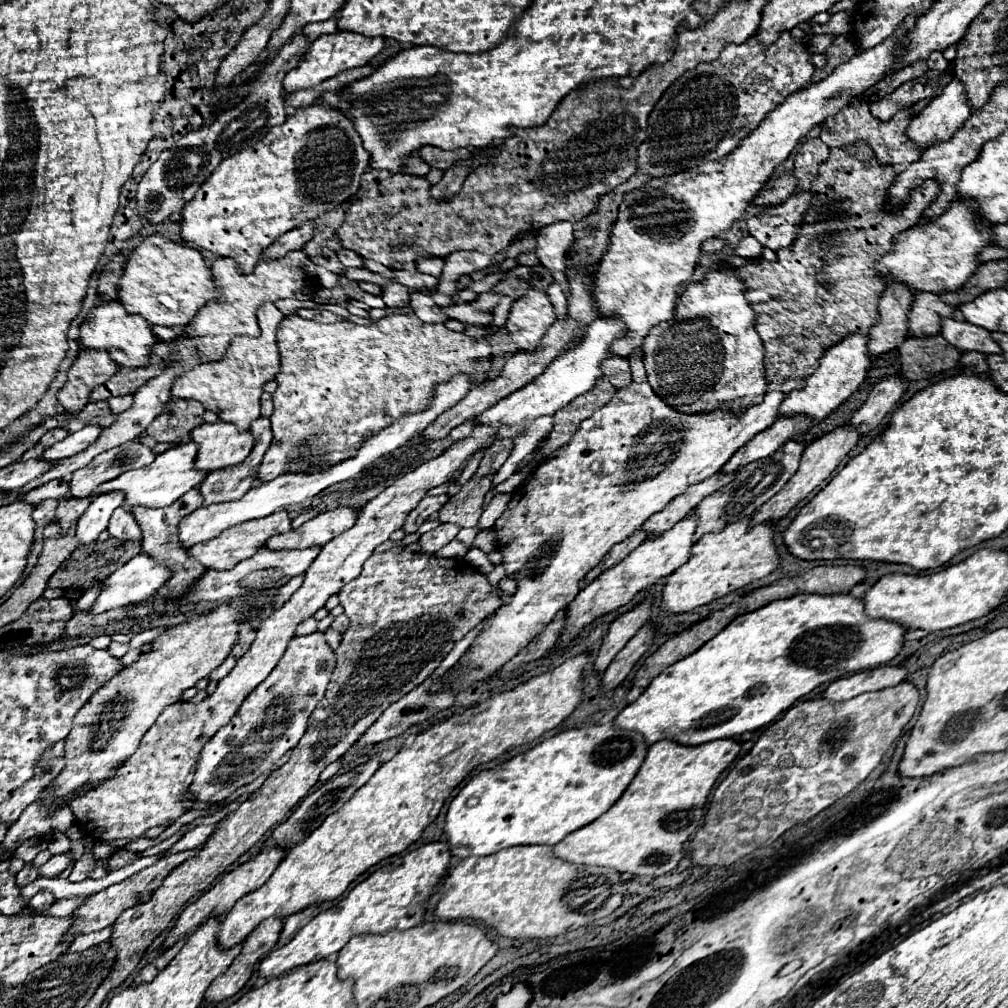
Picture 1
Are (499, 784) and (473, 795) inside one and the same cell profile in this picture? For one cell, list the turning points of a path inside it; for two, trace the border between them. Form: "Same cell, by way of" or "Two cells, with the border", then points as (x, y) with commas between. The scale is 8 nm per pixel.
Same cell, by way of (479, 790)

